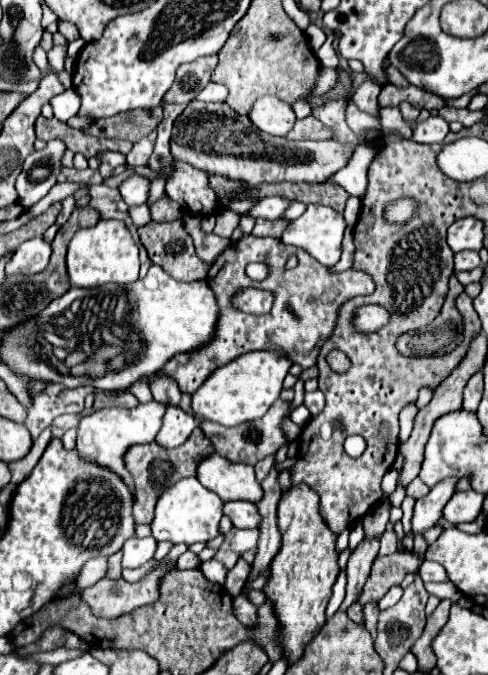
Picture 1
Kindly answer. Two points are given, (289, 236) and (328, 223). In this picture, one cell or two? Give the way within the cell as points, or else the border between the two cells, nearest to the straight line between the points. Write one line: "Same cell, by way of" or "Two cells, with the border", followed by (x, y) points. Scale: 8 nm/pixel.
Same cell, by way of (308, 236)

